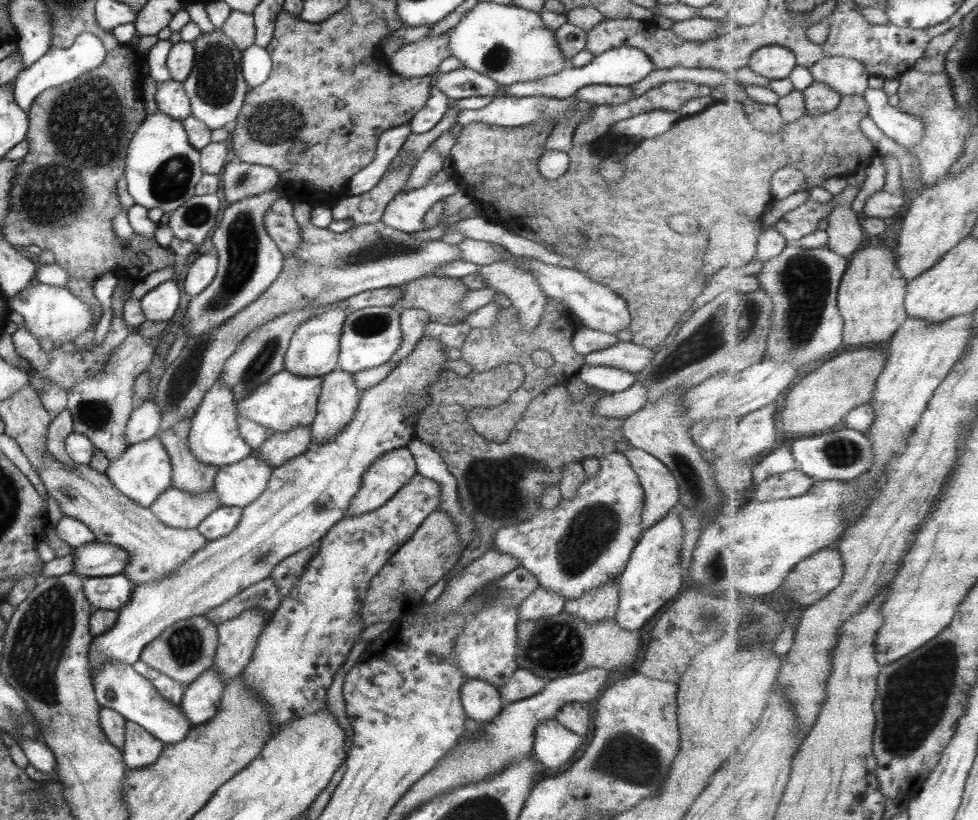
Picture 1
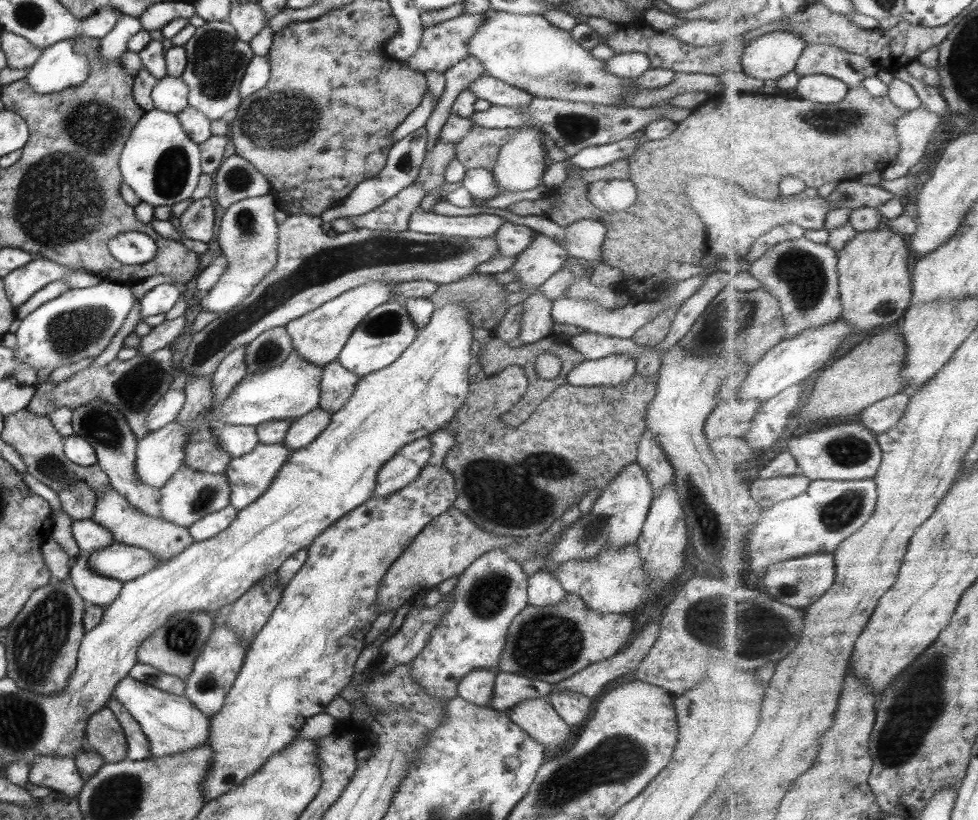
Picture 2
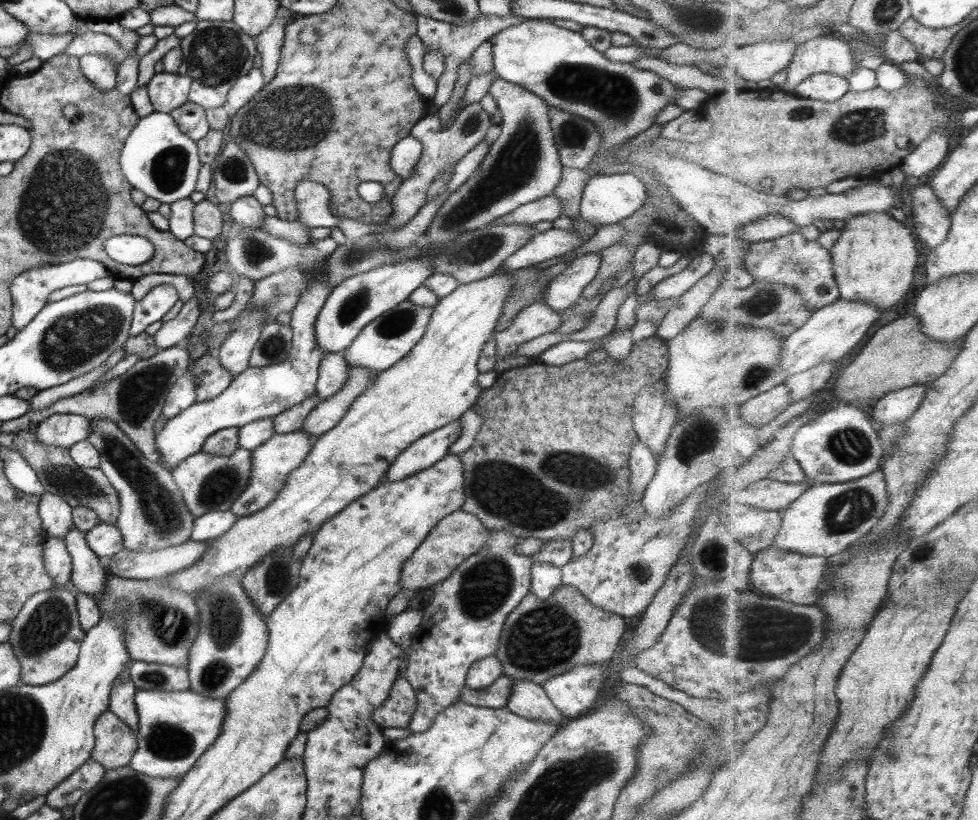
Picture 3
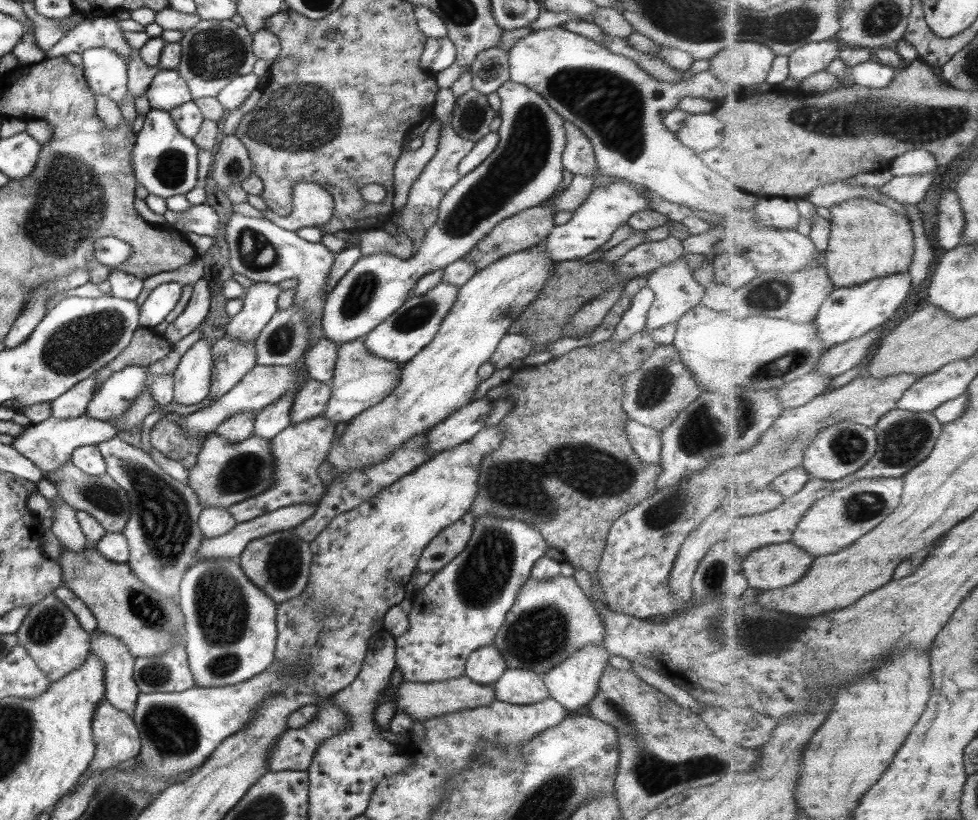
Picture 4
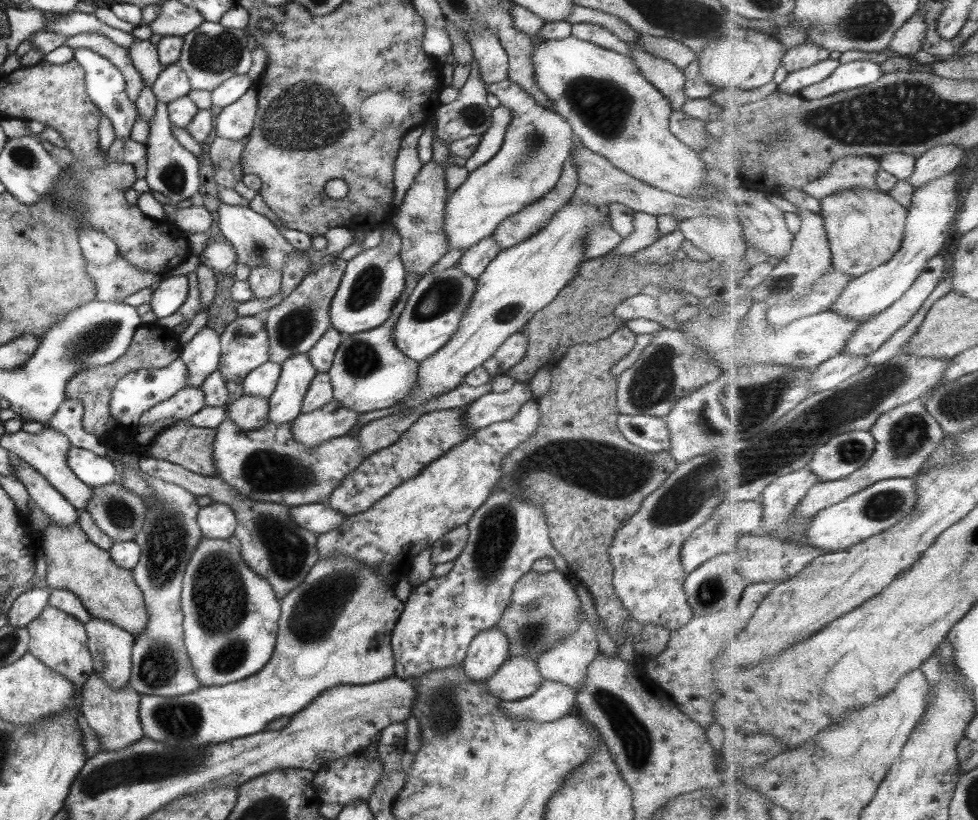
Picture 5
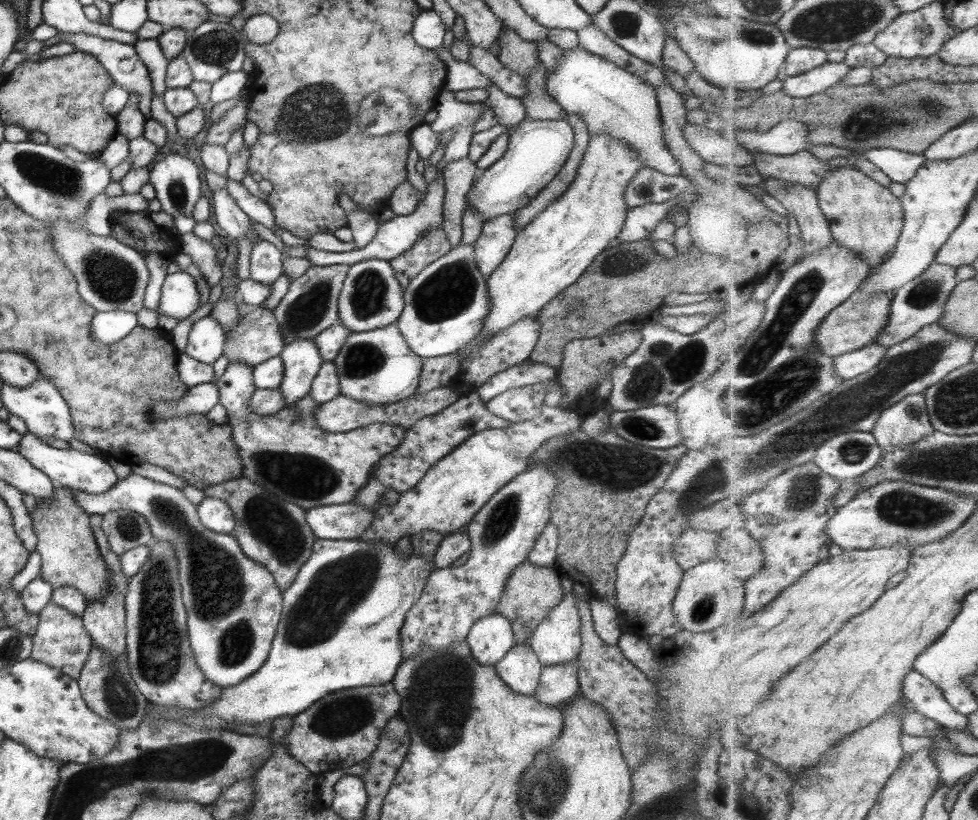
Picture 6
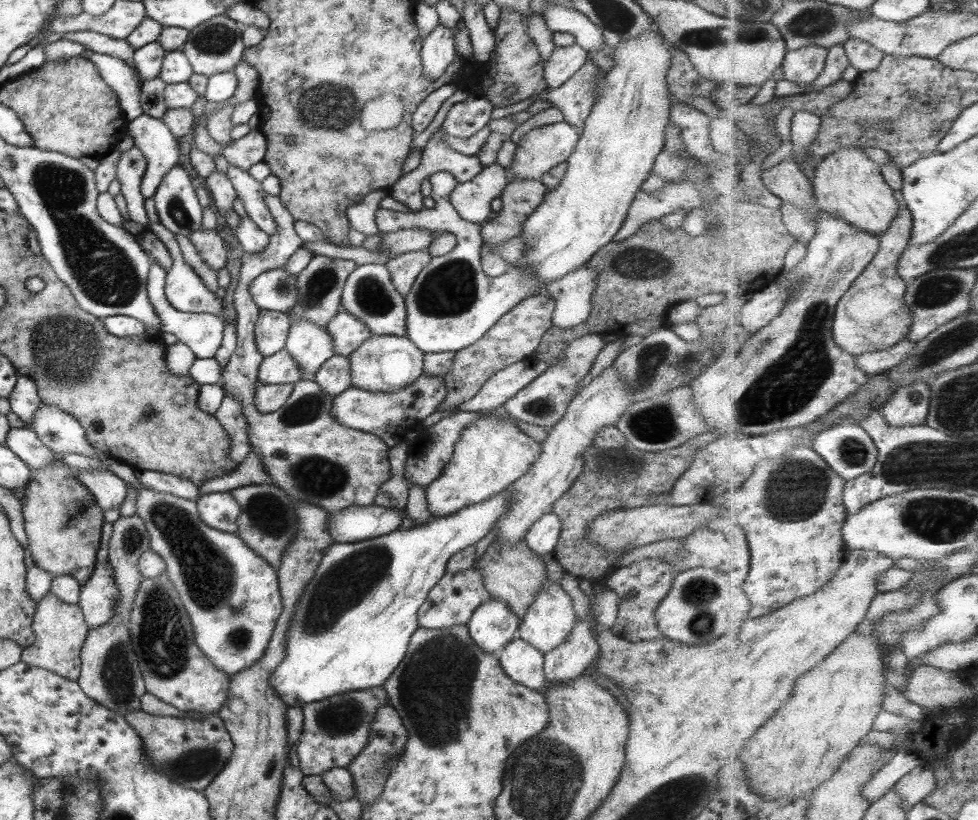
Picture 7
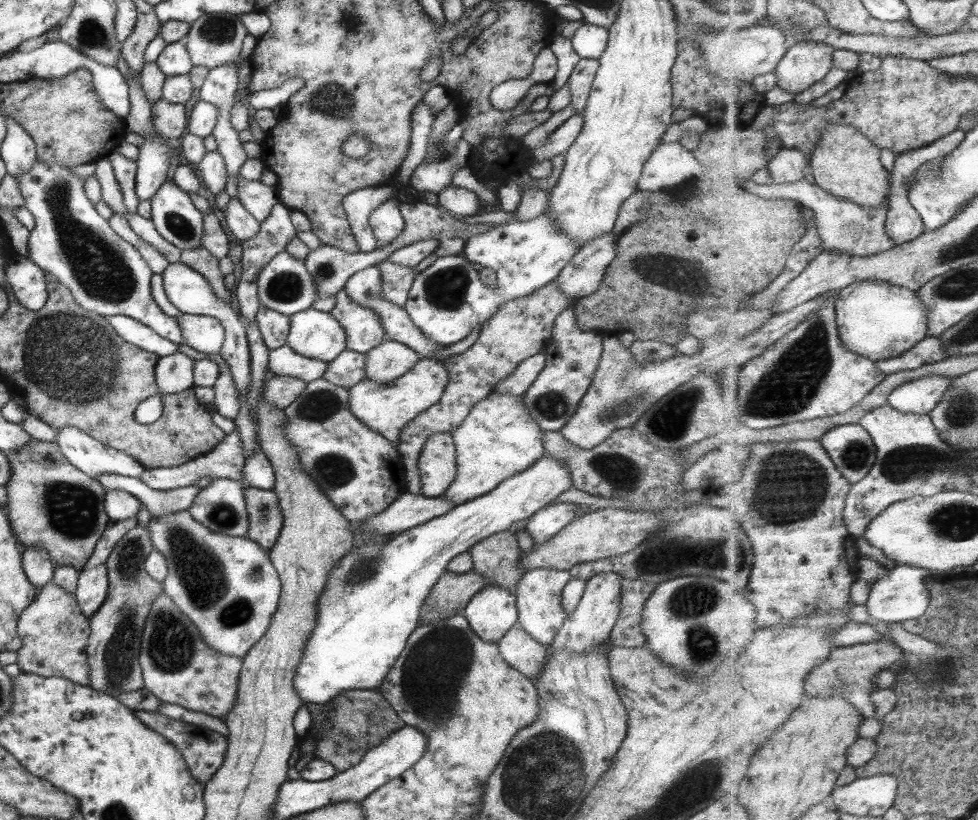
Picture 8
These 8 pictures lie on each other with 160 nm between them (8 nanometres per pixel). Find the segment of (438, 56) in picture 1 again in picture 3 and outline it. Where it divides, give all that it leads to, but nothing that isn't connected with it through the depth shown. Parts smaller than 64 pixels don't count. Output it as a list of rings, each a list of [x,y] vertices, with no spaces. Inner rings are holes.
[[[480,14],[471,24],[468,24],[466,28],[453,26],[452,24],[447,24],[440,20],[433,20],[426,16],[416,15],[416,35],[425,46],[425,50],[429,52],[439,50],[441,56],[443,56],[443,62],[445,62],[445,69],[436,80],[436,91],[430,105],[436,106],[436,108],[439,109],[440,106],[443,106],[450,99],[456,79],[457,66],[459,66],[461,62],[468,60],[473,50],[475,50],[479,44],[485,42],[494,34],[501,32],[501,30],[515,26],[517,23],[525,20],[528,20],[528,18],[515,14],[499,17]]]

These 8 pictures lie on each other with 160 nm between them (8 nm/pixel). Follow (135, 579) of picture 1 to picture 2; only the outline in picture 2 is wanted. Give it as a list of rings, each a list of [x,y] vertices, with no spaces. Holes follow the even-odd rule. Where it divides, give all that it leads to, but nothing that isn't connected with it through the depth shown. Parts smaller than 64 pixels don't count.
[[[106,486],[100,494],[95,494],[95,498],[96,503],[91,519],[108,530],[107,532],[113,538],[114,543],[147,550],[163,562],[174,554],[179,554],[193,542],[185,527],[167,522],[163,518],[155,518],[139,512],[134,506],[125,502],[125,499],[121,498],[110,486]]]

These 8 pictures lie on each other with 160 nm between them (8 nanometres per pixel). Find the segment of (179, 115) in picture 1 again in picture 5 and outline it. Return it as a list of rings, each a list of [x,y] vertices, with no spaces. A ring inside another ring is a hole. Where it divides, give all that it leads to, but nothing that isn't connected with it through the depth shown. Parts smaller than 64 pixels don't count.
[[[176,64],[163,68],[152,86],[153,94],[159,102],[167,104],[180,96],[185,96],[192,88],[187,75]]]

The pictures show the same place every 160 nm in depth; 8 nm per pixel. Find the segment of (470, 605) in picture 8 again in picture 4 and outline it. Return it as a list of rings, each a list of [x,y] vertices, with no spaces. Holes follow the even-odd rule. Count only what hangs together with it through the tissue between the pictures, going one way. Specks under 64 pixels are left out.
[[[493,643],[476,648],[464,662],[464,676],[478,685],[491,686],[505,669],[503,657]]]

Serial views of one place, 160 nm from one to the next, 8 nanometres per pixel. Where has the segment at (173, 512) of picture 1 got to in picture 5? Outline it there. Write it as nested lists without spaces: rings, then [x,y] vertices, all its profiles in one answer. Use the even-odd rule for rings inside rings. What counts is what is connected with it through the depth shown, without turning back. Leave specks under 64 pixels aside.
[[[489,381],[484,385],[471,387],[465,383],[443,392],[437,398],[417,406],[405,416],[385,416],[369,421],[361,426],[355,436],[344,435],[321,442],[315,449],[305,448],[291,438],[291,421],[282,424],[265,424],[261,428],[241,432],[233,426],[233,421],[225,418],[215,428],[213,440],[213,466],[215,477],[232,486],[238,493],[251,500],[262,500],[288,507],[303,503],[321,503],[328,501],[329,495],[341,484],[343,478],[355,471],[365,458],[378,450],[385,449],[397,440],[423,414],[441,410],[455,410],[474,402],[483,393],[490,390]]]

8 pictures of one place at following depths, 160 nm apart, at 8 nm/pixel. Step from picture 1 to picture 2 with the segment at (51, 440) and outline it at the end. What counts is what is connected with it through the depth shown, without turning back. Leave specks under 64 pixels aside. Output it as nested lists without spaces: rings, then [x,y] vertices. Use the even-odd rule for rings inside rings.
[[[77,481],[65,490],[60,490],[58,499],[60,508],[72,521],[92,518],[96,498],[82,481]]]

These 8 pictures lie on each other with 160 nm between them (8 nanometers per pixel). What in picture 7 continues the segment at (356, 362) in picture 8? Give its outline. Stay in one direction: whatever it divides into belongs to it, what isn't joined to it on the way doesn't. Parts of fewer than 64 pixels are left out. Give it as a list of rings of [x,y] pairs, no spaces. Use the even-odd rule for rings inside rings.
[[[334,354],[319,367],[312,380],[322,388],[323,394],[328,394],[329,398],[337,396],[350,386],[349,359]]]

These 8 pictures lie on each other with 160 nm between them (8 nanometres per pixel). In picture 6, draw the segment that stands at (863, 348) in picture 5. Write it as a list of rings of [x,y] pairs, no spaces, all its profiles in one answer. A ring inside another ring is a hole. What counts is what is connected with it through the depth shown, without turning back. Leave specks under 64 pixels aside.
[[[934,262],[927,270],[925,270],[922,276],[914,278],[911,282],[908,282],[907,285],[902,286],[897,292],[895,292],[892,305],[890,306],[890,319],[888,325],[876,338],[876,342],[873,343],[889,348],[903,342],[904,340],[913,338],[921,329],[924,329],[925,326],[941,321],[944,317],[946,302],[949,300],[949,297],[952,296],[957,285],[957,270],[955,267]]]

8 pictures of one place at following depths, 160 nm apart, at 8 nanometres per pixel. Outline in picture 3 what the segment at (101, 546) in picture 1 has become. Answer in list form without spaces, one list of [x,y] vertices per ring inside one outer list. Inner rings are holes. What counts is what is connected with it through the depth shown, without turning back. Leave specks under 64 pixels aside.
[[[207,541],[191,542],[153,552],[133,552],[123,548],[111,558],[100,558],[107,573],[123,578],[163,579],[186,566],[193,566],[207,551]]]

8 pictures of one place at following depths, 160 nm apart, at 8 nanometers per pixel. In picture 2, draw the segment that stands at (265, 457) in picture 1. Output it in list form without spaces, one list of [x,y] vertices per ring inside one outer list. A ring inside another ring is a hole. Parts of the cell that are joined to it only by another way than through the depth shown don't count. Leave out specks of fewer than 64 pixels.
[[[315,408],[308,414],[303,414],[301,418],[290,422],[289,429],[285,433],[285,437],[281,440],[281,446],[287,446],[291,451],[303,449],[329,425],[329,412],[323,412],[319,408]]]

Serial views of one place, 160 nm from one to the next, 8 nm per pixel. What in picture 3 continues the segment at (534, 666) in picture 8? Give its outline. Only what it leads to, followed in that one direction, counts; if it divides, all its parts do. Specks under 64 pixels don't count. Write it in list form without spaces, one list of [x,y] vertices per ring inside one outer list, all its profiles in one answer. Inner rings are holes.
[[[513,680],[504,708],[523,718],[547,721],[557,725],[564,721],[559,711],[548,699],[542,685],[530,680]]]

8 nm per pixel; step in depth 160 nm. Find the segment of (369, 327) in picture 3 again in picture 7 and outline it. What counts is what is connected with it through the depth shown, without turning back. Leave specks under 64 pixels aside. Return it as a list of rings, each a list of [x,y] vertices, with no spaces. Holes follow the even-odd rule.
[[[438,171],[428,176],[431,185],[430,198],[435,202],[434,207],[422,208],[418,211],[399,212],[393,208],[379,208],[375,210],[373,221],[375,222],[378,233],[393,233],[401,229],[413,229],[418,226],[428,226],[435,230],[446,230],[456,238],[456,245],[451,252],[443,256],[432,258],[415,277],[412,288],[404,298],[406,310],[406,336],[422,353],[449,352],[461,350],[466,346],[472,345],[478,338],[481,338],[502,314],[511,310],[518,302],[525,297],[538,294],[538,280],[535,275],[526,271],[524,264],[524,254],[526,254],[526,242],[519,231],[516,235],[498,244],[494,252],[504,259],[506,269],[503,274],[491,278],[483,274],[480,265],[480,251],[483,242],[480,238],[480,227],[477,223],[470,223],[463,220],[457,211],[449,203],[449,194],[458,183],[453,175],[447,171]]]

